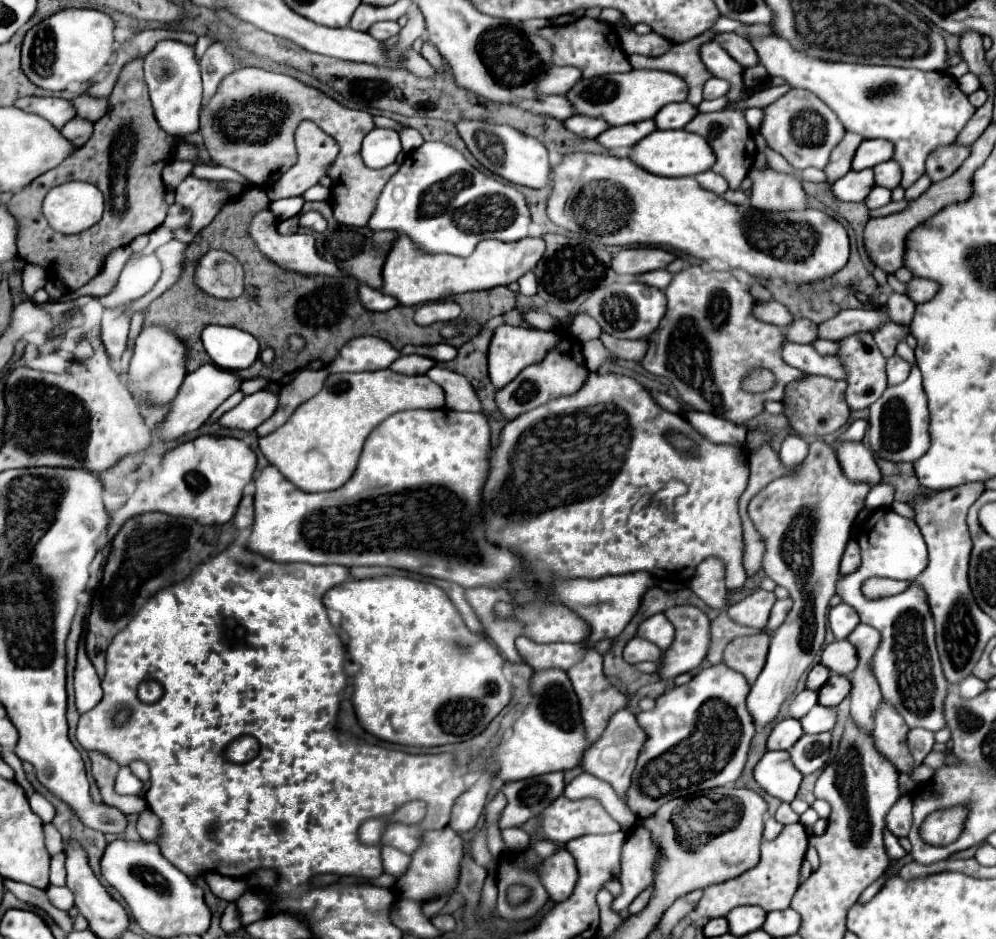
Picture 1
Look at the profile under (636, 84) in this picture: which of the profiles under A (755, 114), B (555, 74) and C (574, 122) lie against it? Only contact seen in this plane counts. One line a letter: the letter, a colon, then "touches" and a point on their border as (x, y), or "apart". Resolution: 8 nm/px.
A: apart
B: touches (572, 86)
C: touches (594, 117)

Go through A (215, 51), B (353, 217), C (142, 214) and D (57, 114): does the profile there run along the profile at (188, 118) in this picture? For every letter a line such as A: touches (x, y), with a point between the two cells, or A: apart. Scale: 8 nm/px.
A: touches (201, 79)
B: touches (199, 113)
C: touches (152, 106)
D: apart

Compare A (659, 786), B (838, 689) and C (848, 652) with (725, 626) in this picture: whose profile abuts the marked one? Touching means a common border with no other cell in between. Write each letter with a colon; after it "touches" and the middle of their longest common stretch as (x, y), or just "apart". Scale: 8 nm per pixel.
A: touches (714, 664)
B: apart
C: apart

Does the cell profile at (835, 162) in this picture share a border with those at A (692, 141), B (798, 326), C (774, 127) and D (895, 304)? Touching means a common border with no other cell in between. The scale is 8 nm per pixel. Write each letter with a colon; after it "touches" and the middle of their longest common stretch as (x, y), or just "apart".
A: apart
B: apart
C: touches (834, 148)
D: apart

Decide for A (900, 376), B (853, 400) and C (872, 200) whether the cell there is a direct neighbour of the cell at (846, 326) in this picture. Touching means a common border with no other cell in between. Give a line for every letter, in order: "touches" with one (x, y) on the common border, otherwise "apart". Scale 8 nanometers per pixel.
A: apart
B: touches (854, 332)
C: apart

